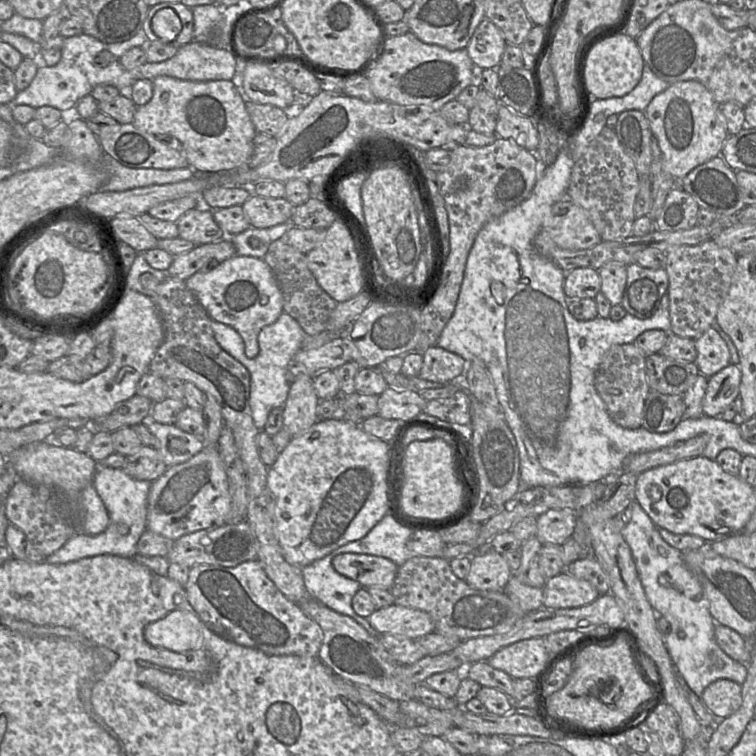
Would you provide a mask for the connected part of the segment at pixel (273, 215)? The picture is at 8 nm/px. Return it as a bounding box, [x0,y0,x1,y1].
[242,194,294,228]

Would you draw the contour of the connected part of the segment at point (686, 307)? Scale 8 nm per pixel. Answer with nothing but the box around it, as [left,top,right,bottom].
[664,239,738,339]

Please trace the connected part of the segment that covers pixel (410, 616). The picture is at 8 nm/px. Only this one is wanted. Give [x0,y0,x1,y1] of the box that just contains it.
[367,603,434,639]

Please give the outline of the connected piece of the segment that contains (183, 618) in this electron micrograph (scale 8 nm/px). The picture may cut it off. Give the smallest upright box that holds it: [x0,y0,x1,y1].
[144,611,201,652]

